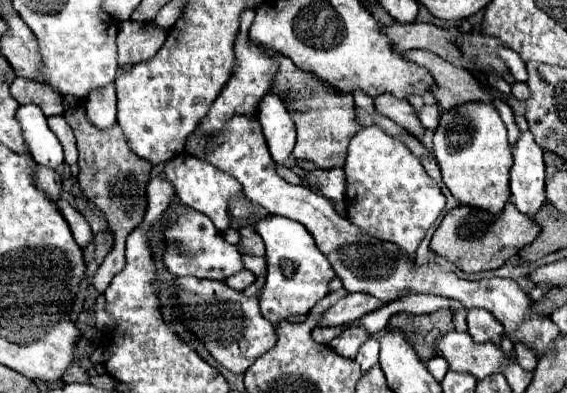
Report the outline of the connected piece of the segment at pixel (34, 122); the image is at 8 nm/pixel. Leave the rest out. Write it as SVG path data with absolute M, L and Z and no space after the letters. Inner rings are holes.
M20 105L16 117L22 125L30 155L36 159L36 163L42 163L52 169L62 165L64 163L62 145L46 125L46 119L42 117L42 109L38 109L36 105Z

